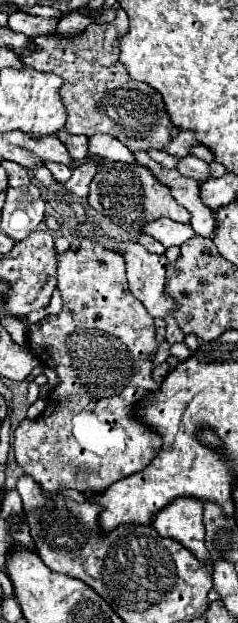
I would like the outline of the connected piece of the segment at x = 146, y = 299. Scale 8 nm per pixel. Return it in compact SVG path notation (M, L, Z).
M122 243L122 249L130 293L140 299L152 317L166 317L174 313L170 297L162 297L168 265L166 255L154 255L140 243Z

